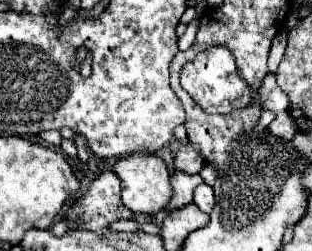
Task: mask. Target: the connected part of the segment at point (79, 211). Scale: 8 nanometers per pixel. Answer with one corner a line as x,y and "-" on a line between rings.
114,172
100,174
88,192
74,202
68,220
80,218
82,224
70,224
70,230
92,230
96,234
110,234
108,228
116,220
130,220
130,210
120,200
120,178

